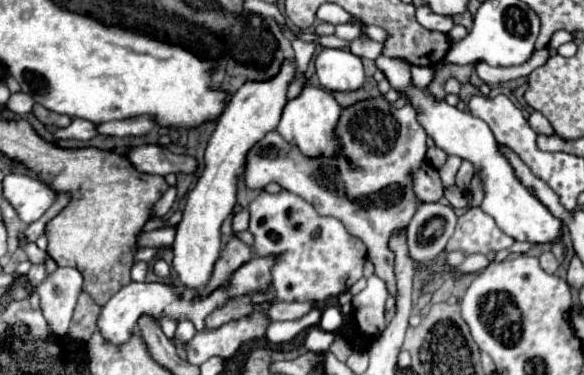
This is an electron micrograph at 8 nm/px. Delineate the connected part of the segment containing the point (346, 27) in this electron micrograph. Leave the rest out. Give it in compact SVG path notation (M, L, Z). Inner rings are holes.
M353 17L353 23L335 25L335 35L337 35L339 39L345 39L345 41L355 41L357 37L363 35L363 29L365 29L363 21L359 21L359 19Z

